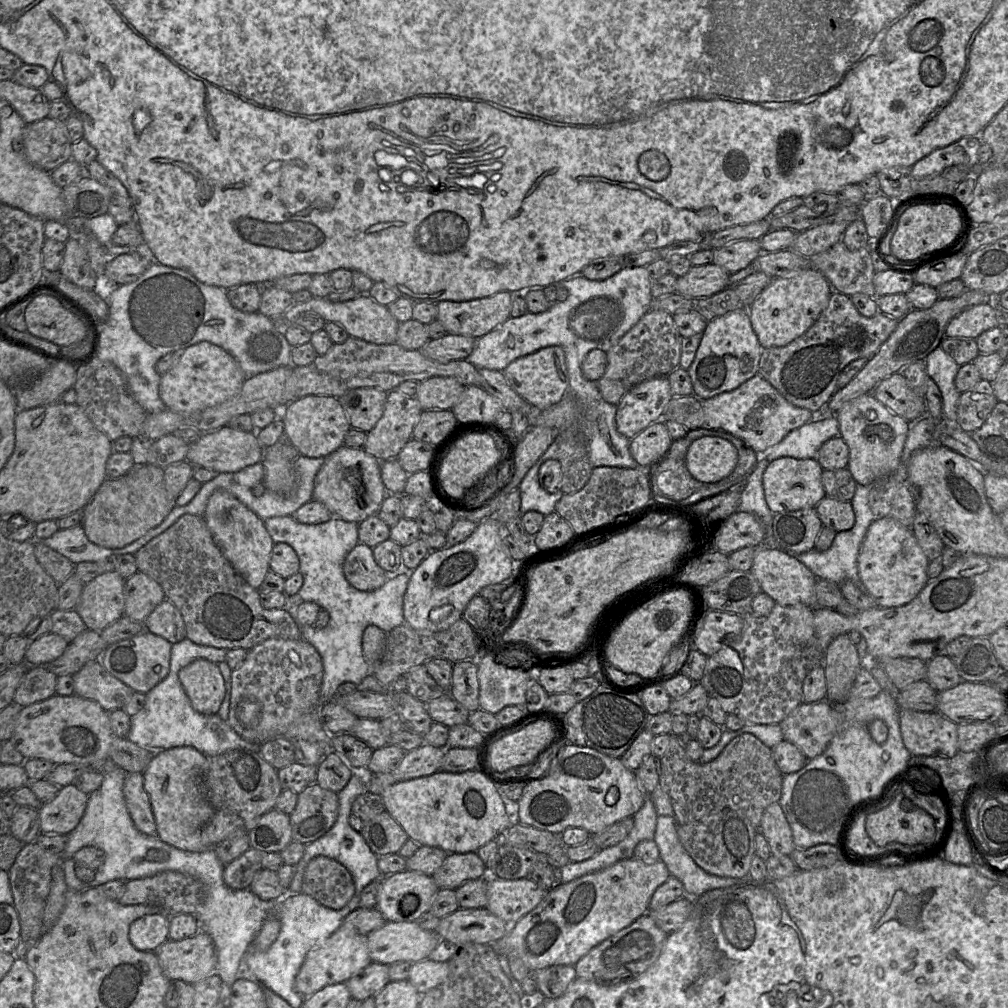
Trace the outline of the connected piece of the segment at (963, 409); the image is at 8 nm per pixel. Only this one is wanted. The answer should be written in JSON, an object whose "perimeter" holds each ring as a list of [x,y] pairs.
{"perimeter":[[[980,380],[975,387],[960,394],[956,408],[956,424],[967,432],[979,429],[997,404],[991,382]]]}

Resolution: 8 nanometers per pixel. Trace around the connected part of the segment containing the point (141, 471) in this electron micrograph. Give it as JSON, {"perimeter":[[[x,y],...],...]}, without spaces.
{"perimeter":[[[144,464],[135,466],[124,476],[106,479],[82,510],[82,527],[88,539],[107,549],[123,548],[160,525],[176,506],[164,484],[164,469]]]}

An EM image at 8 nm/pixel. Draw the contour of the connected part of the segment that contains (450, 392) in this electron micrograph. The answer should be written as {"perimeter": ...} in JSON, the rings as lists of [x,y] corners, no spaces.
{"perimeter":[[[436,376],[420,382],[415,397],[422,410],[452,410],[466,387],[454,378]]]}

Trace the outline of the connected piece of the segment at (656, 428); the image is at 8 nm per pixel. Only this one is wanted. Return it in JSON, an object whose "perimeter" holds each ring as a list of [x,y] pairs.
{"perimeter":[[[656,421],[630,440],[629,450],[640,467],[656,467],[668,455],[673,439],[665,422]]]}

